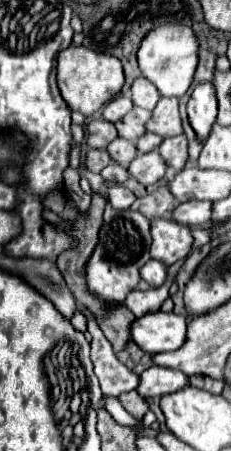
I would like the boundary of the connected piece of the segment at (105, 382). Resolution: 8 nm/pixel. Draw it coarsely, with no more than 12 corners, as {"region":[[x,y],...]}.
{"region":[[94,316],[92,334],[92,364],[106,396],[120,396],[138,388],[140,376],[128,370],[110,348]]}

